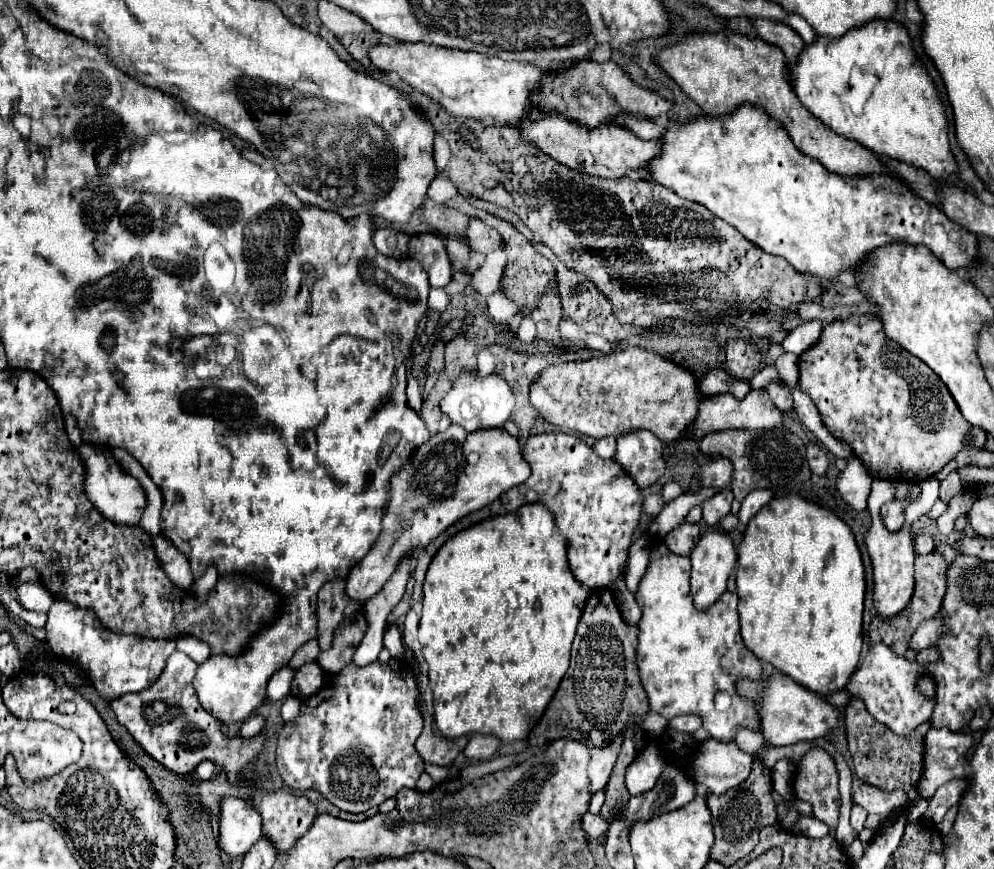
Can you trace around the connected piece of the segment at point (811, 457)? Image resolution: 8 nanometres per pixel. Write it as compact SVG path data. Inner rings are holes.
M810 444L806 450L808 450L808 464L810 464L810 470L812 470L816 476L824 476L824 474L826 474L826 468L828 468L826 452L824 452L822 448L818 448L816 444Z

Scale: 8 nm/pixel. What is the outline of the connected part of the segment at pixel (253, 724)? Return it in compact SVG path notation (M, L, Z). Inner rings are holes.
M252 714L250 718L246 718L246 720L242 722L242 726L240 726L240 734L242 734L244 738L250 738L250 736L260 734L262 728L264 728L264 716L260 716L260 714Z

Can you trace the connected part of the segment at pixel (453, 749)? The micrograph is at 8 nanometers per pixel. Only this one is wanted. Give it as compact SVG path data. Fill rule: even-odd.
M426 704L426 708L422 712L424 712L424 730L414 744L416 752L420 754L420 758L426 764L438 764L438 766L448 768L454 762L454 758L464 750L466 742L462 738L460 740L442 738L434 730L434 726L432 726L432 706L430 704Z

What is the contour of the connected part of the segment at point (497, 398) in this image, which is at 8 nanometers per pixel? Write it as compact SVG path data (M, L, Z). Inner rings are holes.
M462 372L454 382L452 390L444 396L440 402L442 414L446 414L454 424L460 424L464 428L504 428L504 424L512 418L512 412L516 408L516 396L496 374L490 374L486 378L480 378L476 372Z

